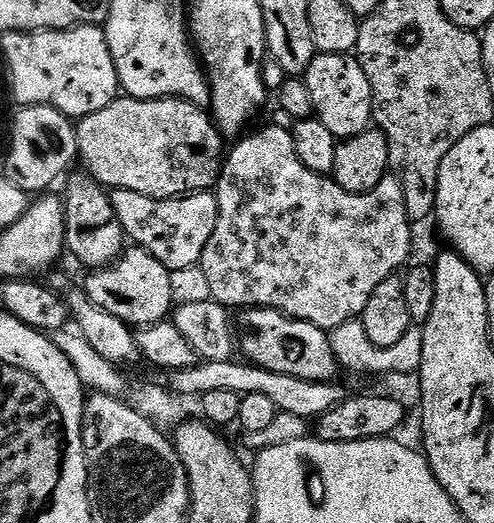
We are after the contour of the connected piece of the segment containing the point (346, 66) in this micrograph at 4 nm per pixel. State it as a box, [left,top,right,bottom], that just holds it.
[305,53,372,138]

